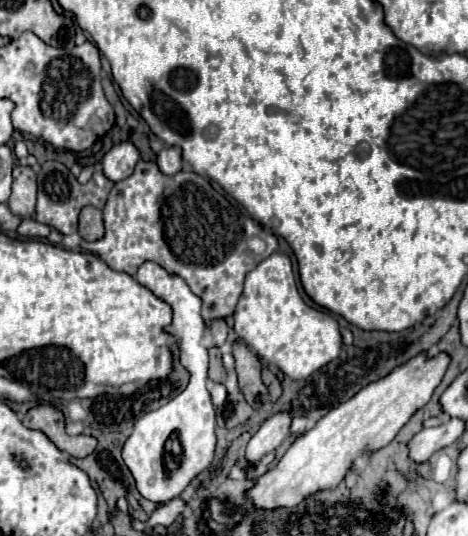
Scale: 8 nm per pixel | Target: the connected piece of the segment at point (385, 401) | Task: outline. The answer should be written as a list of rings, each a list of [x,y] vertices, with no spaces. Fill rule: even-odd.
[[[440,353],[438,357],[418,355],[418,359],[410,359],[406,367],[398,367],[398,371],[386,375],[386,379],[364,387],[358,395],[354,395],[354,399],[342,403],[342,407],[328,411],[316,423],[316,427],[292,443],[274,469],[256,479],[256,485],[250,489],[250,499],[254,499],[254,505],[266,509],[296,507],[302,499],[306,499],[306,495],[336,487],[364,449],[378,451],[386,447],[402,425],[428,403],[432,391],[442,381],[448,363],[450,357],[446,353]]]

